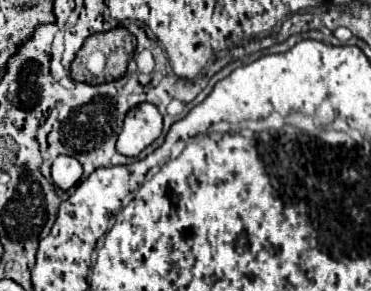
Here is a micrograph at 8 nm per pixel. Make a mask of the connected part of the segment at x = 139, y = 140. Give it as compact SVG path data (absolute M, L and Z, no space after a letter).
M141 103L133 107L123 123L117 139L117 151L127 157L137 157L145 147L149 147L163 131L163 117L151 103Z

